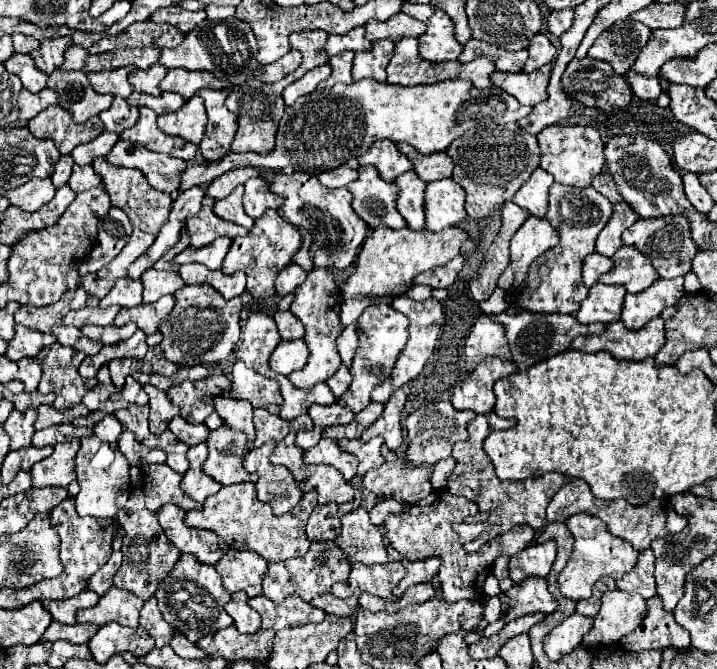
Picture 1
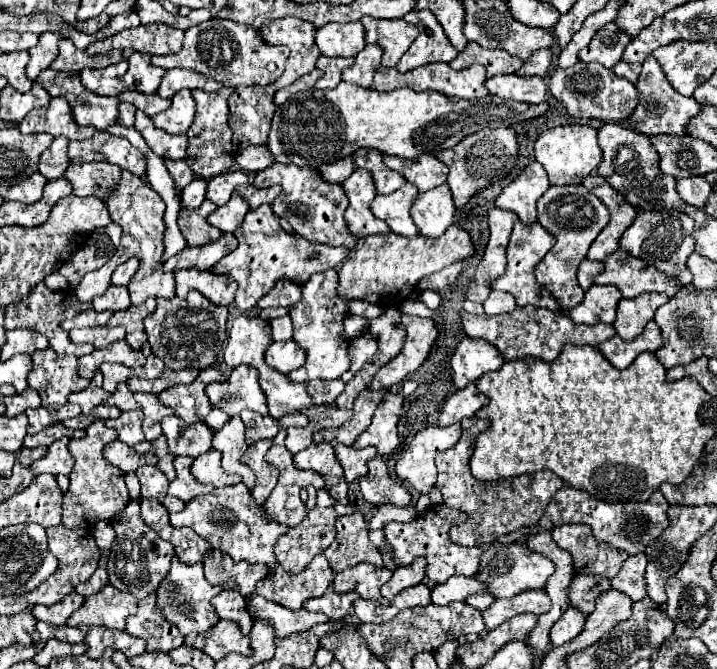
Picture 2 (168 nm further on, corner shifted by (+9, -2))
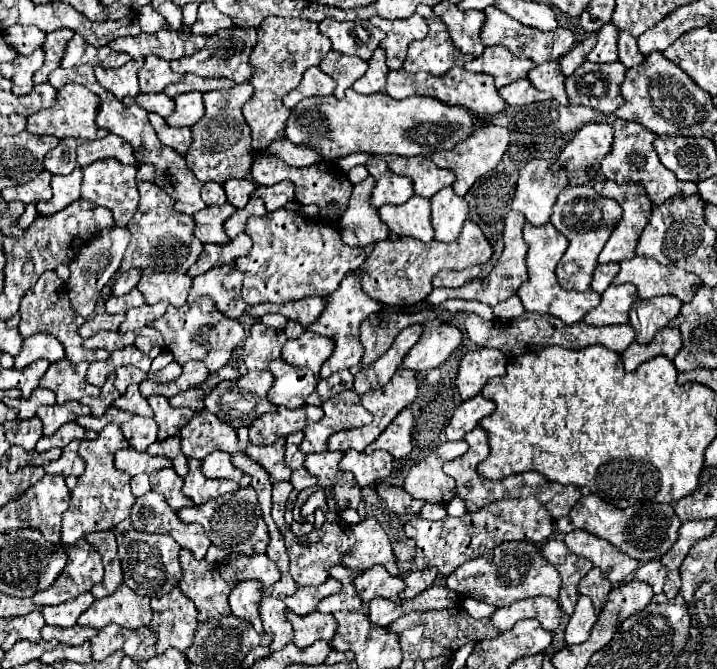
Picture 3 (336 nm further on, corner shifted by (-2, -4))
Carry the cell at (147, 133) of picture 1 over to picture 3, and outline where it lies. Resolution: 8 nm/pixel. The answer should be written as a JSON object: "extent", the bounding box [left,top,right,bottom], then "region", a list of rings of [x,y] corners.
{"extent":[150,115,192,155],"region":[[[150,115],[150,123],[156,131],[156,135],[160,137],[160,141],[168,147],[172,147],[174,151],[178,151],[180,155],[186,155],[188,147],[192,145],[192,131],[190,127],[180,127],[180,129],[174,129],[170,127],[160,115]]]}

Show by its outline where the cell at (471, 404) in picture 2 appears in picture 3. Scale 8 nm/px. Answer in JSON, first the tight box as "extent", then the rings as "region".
{"extent":[446,395,494,441],"region":[[[476,395],[470,401],[464,401],[452,415],[450,423],[446,425],[446,439],[448,441],[464,439],[464,435],[472,431],[480,423],[480,419],[490,415],[492,411],[494,411],[494,403],[484,399],[482,395]]]}

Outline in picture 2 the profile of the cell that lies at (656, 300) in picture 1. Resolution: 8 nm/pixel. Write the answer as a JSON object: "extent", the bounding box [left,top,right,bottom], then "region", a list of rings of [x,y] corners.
{"extent":[613,293,669,341],"region":[[[643,293],[635,299],[621,299],[617,305],[617,319],[613,323],[617,335],[621,335],[625,341],[635,339],[653,319],[657,307],[667,301],[669,297],[665,293]]]}

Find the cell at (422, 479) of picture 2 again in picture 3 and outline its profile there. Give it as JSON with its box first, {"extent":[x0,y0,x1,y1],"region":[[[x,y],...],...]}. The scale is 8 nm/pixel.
{"extent":[404,439,468,505],"region":[[[462,439],[446,441],[440,447],[436,447],[426,459],[422,459],[410,469],[404,481],[404,491],[428,503],[446,505],[448,501],[452,501],[456,497],[456,481],[442,471],[442,465],[460,457],[466,449],[468,443]]]}

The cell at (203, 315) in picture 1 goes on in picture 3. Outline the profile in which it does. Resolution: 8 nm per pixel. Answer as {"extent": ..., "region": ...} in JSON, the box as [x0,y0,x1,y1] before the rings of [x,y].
{"extent":[154,297,244,371],"region":[[[200,297],[182,307],[170,305],[168,311],[160,319],[156,319],[154,327],[162,333],[168,351],[176,357],[176,363],[184,365],[198,359],[208,367],[208,371],[218,371],[220,367],[224,367],[230,361],[236,345],[244,339],[244,327],[238,321],[224,319],[224,315],[220,315],[220,311],[216,311],[212,307],[212,301],[206,297]]]}

